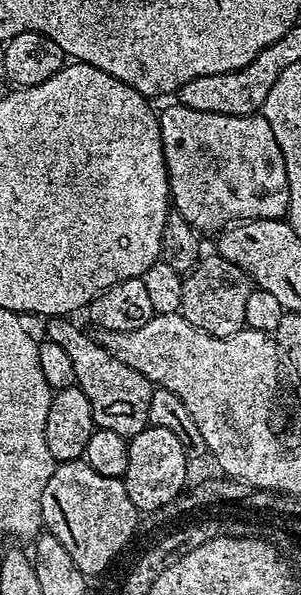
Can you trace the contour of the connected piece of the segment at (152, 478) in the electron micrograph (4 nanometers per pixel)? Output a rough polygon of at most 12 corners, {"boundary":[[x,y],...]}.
{"boundary":[[166,426],[129,439],[122,479],[141,513],[189,483],[190,453]]}

